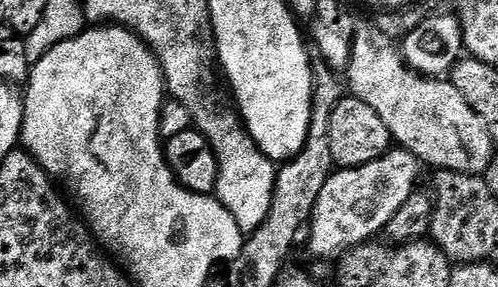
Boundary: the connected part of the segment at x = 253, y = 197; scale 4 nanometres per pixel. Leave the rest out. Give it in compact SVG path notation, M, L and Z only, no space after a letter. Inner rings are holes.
M206 114L200 123L202 134L218 156L220 176L216 197L229 209L230 215L243 232L253 232L264 224L272 208L272 183L276 178L276 166L247 134L239 115Z

